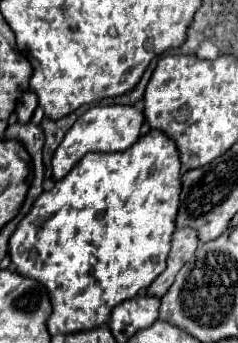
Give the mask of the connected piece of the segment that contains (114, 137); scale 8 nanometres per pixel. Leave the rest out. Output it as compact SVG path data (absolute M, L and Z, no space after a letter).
M93 106L89 108L83 116L77 118L77 122L71 126L71 130L65 134L63 142L59 144L59 148L55 150L53 156L53 180L61 180L63 176L69 174L69 170L87 154L87 152L117 152L117 150L127 150L131 148L139 136L141 136L141 128L143 128L145 116L143 110L137 110L135 106Z

